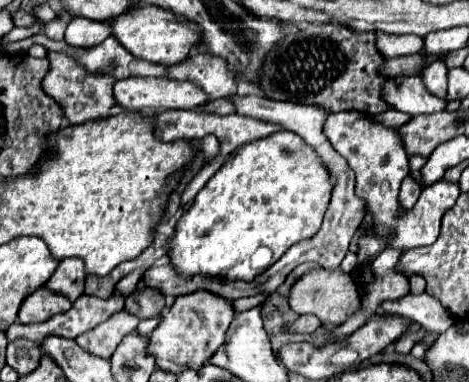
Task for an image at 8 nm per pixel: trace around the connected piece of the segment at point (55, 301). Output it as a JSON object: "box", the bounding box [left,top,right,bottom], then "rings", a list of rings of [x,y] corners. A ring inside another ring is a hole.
{"box":[19,288,71,324],"rings":[[[39,288],[37,292],[29,294],[21,304],[19,320],[21,324],[37,324],[37,322],[45,322],[53,314],[67,312],[69,308],[71,308],[71,302],[65,296]]]}

